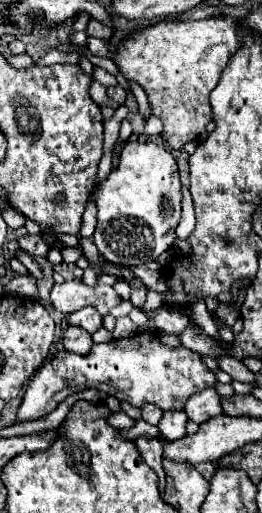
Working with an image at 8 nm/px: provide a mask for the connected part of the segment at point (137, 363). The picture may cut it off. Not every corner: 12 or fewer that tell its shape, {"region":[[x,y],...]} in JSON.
{"region":[[141,334],[59,350],[17,422],[85,388],[137,408],[183,410],[215,374],[187,348]]}

